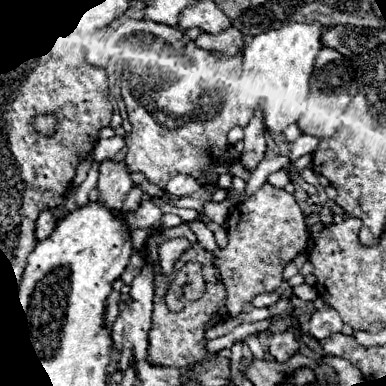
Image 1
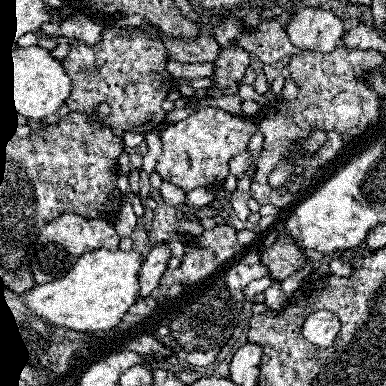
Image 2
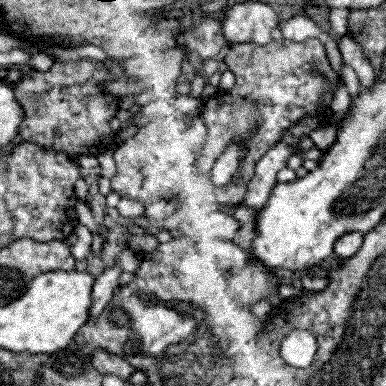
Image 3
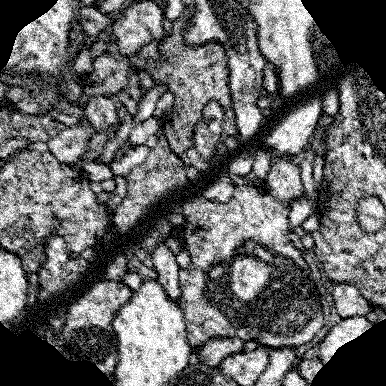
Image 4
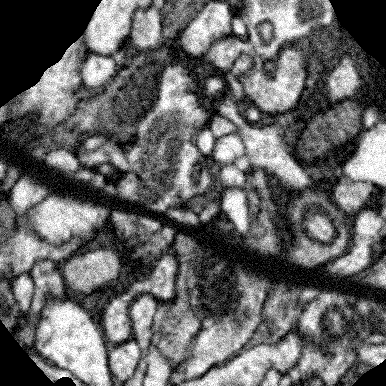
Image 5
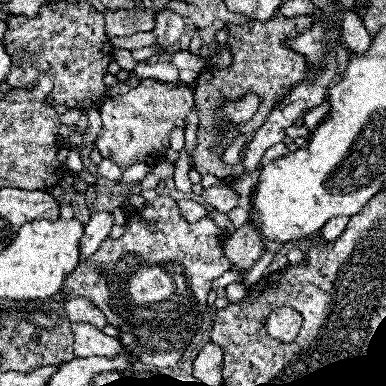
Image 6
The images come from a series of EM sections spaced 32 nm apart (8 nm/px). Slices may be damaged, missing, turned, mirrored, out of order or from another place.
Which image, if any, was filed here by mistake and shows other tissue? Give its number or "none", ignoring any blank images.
5

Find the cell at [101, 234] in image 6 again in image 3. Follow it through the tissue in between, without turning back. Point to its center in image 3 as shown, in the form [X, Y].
[108, 282]

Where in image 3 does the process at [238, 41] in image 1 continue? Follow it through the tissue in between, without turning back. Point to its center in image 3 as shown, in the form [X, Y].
[107, 364]

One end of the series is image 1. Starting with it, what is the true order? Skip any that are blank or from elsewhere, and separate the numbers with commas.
1, 4, 6, 2, 3

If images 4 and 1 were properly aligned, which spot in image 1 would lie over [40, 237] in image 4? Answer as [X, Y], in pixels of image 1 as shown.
[379, 246]

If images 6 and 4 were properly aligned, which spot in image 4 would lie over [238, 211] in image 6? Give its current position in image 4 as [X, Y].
[257, 164]

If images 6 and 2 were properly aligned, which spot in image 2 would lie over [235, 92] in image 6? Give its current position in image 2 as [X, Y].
[300, 128]

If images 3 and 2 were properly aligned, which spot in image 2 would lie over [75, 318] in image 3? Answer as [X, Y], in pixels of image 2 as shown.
[119, 302]

